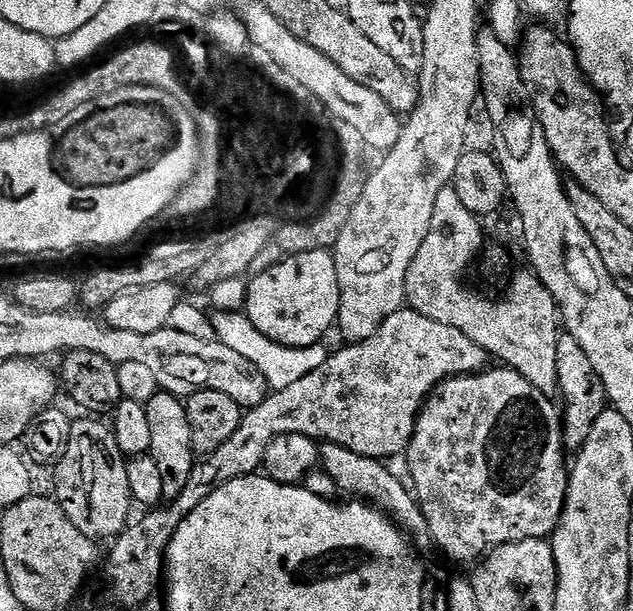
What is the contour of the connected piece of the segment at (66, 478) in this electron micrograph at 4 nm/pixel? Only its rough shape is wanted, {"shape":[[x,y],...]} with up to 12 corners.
{"shape":[[78,418],[55,498],[79,533],[112,541],[135,507],[108,422]]}

